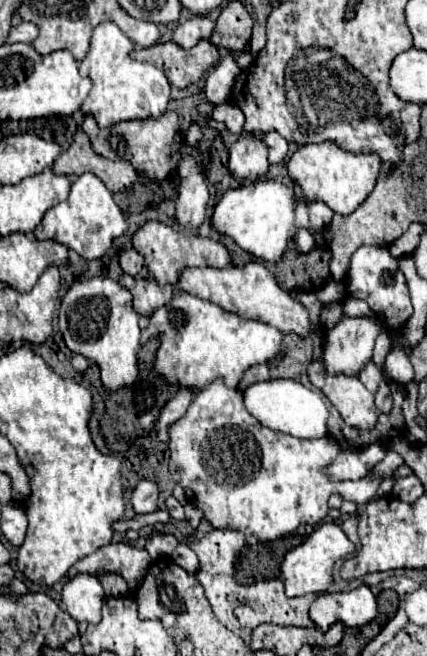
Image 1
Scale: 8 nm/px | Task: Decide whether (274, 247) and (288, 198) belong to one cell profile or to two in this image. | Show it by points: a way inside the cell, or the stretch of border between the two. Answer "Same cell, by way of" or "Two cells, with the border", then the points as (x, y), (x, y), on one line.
Same cell, by way of (281, 223)

